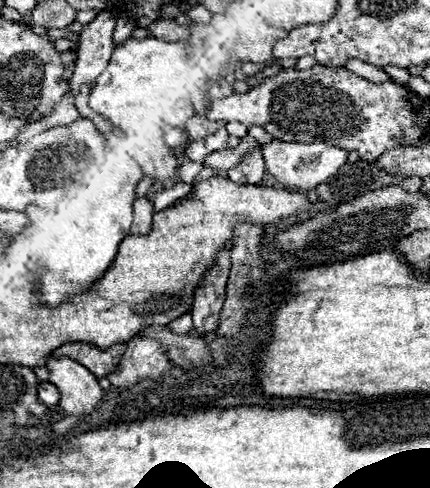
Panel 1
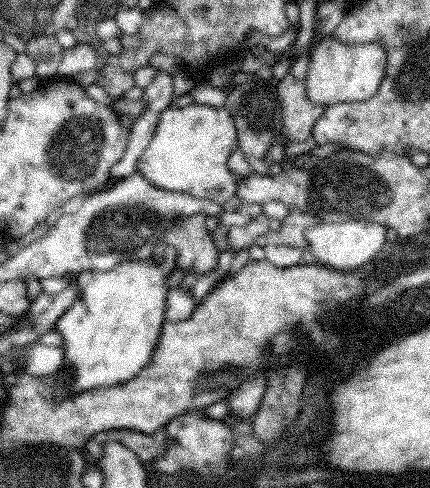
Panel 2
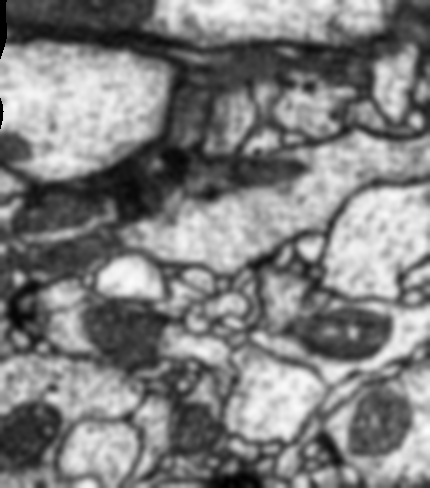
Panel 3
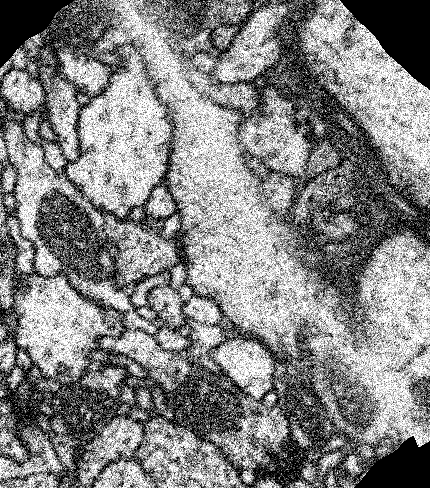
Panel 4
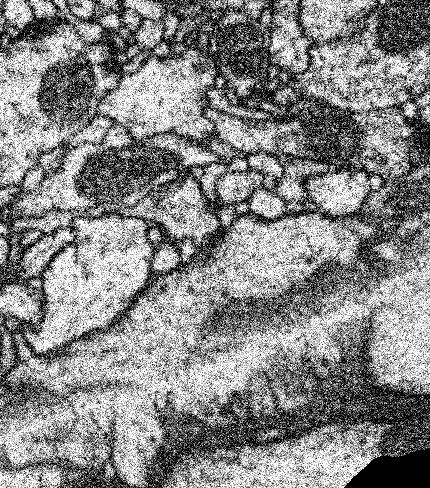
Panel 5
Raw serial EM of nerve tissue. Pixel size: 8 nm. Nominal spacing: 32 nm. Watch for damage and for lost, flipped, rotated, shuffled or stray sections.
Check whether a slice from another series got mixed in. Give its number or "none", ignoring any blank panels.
none

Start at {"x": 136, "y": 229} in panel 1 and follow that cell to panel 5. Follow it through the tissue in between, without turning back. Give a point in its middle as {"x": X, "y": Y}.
{"x": 167, "y": 259}

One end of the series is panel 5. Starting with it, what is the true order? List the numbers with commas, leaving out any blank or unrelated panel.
5, 4, 3, 2, 1

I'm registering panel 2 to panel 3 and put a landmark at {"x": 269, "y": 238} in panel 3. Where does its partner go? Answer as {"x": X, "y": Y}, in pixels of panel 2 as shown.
{"x": 218, "y": 308}

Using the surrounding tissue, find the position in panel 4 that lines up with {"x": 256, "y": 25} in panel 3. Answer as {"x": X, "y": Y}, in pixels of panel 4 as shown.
{"x": 377, "y": 127}

